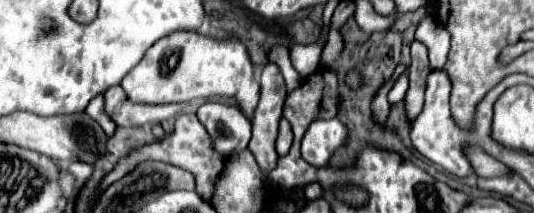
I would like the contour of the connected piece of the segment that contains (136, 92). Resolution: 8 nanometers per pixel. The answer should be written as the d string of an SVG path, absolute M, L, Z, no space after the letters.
M172 33L156 41L146 51L144 59L120 81L120 87L128 101L148 105L188 103L214 95L228 95L236 99L250 121L260 99L260 85L254 79L254 67L246 47L240 41L214 39L200 33Z

